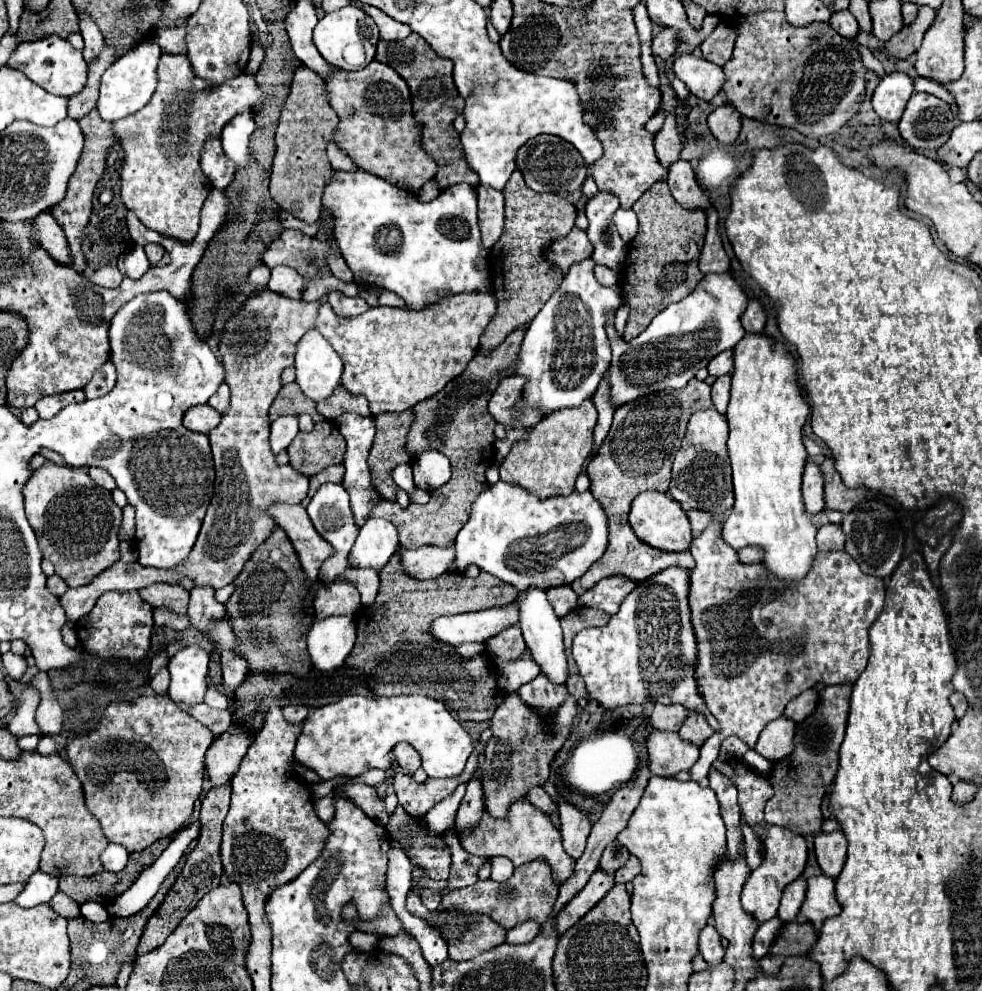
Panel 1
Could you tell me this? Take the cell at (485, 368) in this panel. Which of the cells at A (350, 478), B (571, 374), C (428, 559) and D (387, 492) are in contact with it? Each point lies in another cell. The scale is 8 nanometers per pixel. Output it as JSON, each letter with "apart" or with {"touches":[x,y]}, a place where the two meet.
{"A":{"touches":[375,507]},"B":{"touches":[517,349]},"C":{"touches":[427,545]},"D":{"touches":[407,435]}}

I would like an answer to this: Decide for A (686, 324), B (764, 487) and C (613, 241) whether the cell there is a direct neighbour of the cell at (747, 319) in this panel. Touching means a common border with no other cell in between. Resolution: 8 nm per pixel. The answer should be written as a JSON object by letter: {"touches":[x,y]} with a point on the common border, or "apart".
{"A":{"touches":[740,316]},"B":{"touches":[753,334]},"C":"apart"}

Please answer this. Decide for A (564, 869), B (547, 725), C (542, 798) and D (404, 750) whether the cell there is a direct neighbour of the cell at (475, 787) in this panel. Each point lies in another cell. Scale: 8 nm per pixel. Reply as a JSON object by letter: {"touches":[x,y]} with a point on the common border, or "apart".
{"A":{"touches":[476,824]},"B":{"touches":[483,790]},"C":"apart","D":"apart"}

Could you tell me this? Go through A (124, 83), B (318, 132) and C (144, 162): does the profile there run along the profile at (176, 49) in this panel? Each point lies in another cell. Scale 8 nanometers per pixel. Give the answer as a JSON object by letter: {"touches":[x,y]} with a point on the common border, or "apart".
{"A":{"touches":[157,43]},"B":"apart","C":{"touches":[173,55]}}

